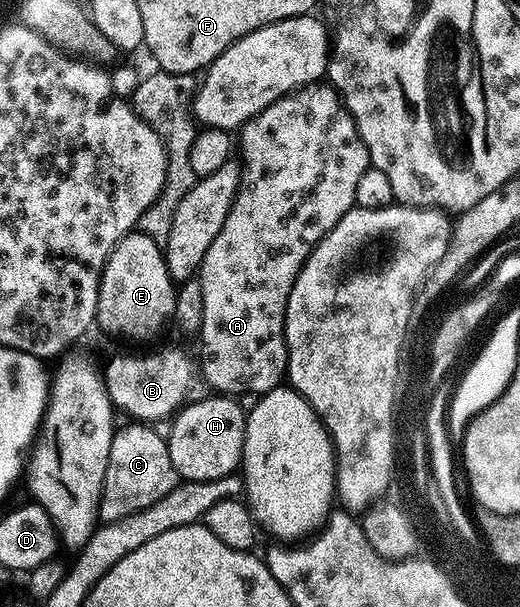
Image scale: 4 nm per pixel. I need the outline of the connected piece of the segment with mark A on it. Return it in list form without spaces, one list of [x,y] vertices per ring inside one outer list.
[[[313,83],[310,85],[304,86],[302,89],[297,89],[295,93],[281,98],[279,101],[276,101],[275,104],[264,109],[255,119],[248,122],[247,125],[243,126],[242,132],[239,134],[240,141],[244,144],[244,151],[246,153],[246,161],[248,163],[248,169],[246,165],[246,180],[243,182],[242,188],[239,193],[236,194],[236,202],[232,204],[232,210],[230,215],[226,217],[226,223],[222,225],[222,231],[218,231],[218,239],[214,239],[214,243],[210,243],[210,247],[206,251],[204,256],[204,263],[202,268],[198,273],[198,280],[200,287],[202,289],[202,295],[204,299],[204,321],[200,325],[198,330],[198,336],[204,340],[204,349],[208,352],[208,358],[204,361],[204,373],[202,369],[202,377],[205,377],[210,384],[213,385],[215,392],[220,395],[241,395],[240,393],[256,393],[255,395],[263,395],[269,393],[271,389],[277,388],[285,380],[287,371],[288,371],[288,344],[284,338],[284,316],[286,315],[286,303],[290,299],[290,291],[294,287],[296,282],[297,275],[302,271],[302,267],[306,263],[306,259],[312,250],[315,249],[316,244],[326,236],[326,234],[333,229],[333,227],[343,219],[344,216],[349,213],[352,208],[356,205],[356,192],[358,191],[358,179],[362,179],[362,175],[365,173],[368,168],[370,168],[370,162],[368,160],[368,148],[365,147],[364,141],[360,138],[360,132],[356,129],[356,122],[353,121],[352,117],[349,116],[346,109],[342,108],[341,98],[337,95],[336,91],[332,89],[329,84],[326,83]]]

